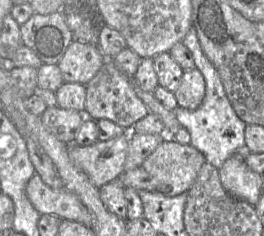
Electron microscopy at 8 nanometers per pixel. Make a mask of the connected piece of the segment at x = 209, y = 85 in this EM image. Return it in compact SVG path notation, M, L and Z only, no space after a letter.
M193 25L183 38L182 43L192 53L195 66L204 77L206 92L202 104L197 109L189 110L178 106L174 112L180 125L189 131L190 144L203 153L207 162L219 169L230 156L245 152L246 123L239 118L232 107L219 73L204 54Z

